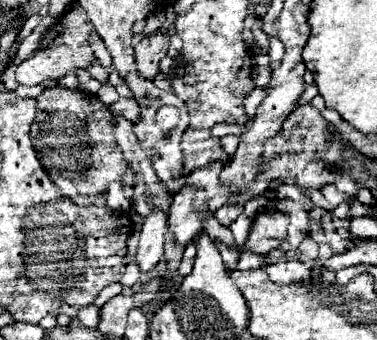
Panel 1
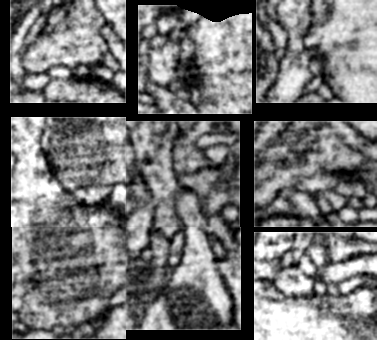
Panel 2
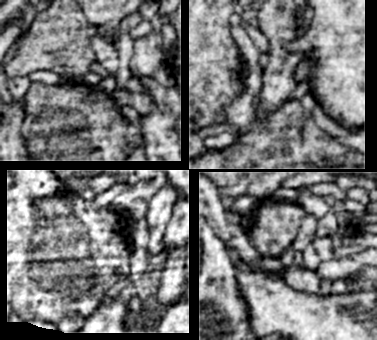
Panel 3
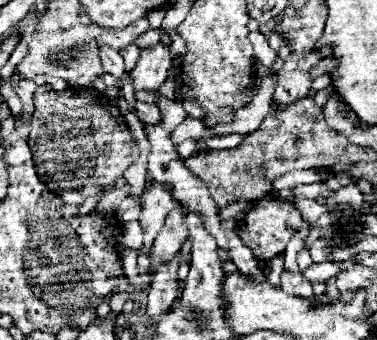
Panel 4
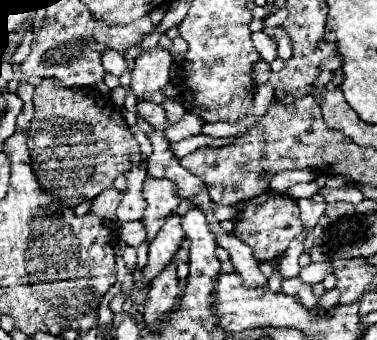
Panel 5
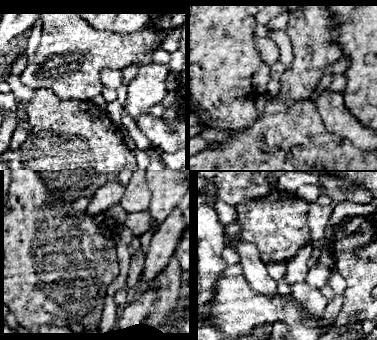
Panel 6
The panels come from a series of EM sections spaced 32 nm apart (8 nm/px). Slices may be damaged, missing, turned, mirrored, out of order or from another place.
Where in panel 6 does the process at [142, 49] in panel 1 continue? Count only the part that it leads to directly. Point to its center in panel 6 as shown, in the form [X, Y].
[149, 89]

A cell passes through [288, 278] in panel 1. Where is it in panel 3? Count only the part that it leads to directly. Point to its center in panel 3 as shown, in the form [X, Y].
[301, 279]

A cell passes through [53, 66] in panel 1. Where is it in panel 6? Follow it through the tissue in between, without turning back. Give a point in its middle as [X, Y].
[70, 58]

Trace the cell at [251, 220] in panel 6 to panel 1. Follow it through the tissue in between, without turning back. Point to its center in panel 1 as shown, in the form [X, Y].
[269, 230]

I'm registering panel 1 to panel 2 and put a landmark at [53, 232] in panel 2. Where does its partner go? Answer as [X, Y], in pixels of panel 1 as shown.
[44, 236]

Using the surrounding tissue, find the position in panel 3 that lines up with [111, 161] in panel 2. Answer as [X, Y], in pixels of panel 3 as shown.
[97, 150]

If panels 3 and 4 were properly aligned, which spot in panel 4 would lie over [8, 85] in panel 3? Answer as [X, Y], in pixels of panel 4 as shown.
[15, 91]

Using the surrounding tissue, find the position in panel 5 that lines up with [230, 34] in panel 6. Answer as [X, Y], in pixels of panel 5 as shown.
[229, 29]

